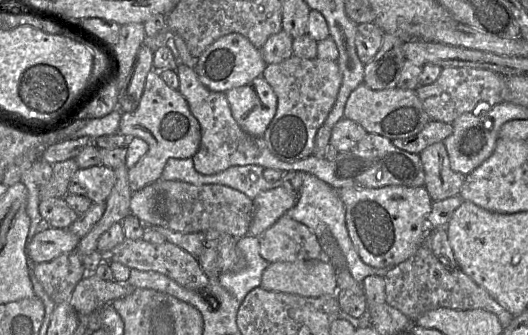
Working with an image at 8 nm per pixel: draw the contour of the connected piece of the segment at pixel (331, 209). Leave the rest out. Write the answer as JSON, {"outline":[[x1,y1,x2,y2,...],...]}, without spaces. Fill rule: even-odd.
{"outline":[[303,173,303,183,296,204,286,212,292,219,306,225,317,236,320,245,322,237,333,237,345,258,345,266,353,278,361,284,370,275,385,276,391,268,374,268,363,262,359,256,347,230,345,206,335,188,316,176]]}

